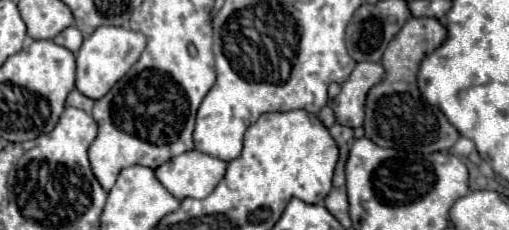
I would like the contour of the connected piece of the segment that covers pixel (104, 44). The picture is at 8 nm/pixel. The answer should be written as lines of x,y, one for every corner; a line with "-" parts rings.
107,25
95,29
95,33
91,33
83,41
83,45
77,53
75,87
85,97
101,99
127,73
127,69
131,69
131,65
135,65
135,61
139,61
143,49
145,49
143,33
135,33
133,29
125,29
125,27
107,27

